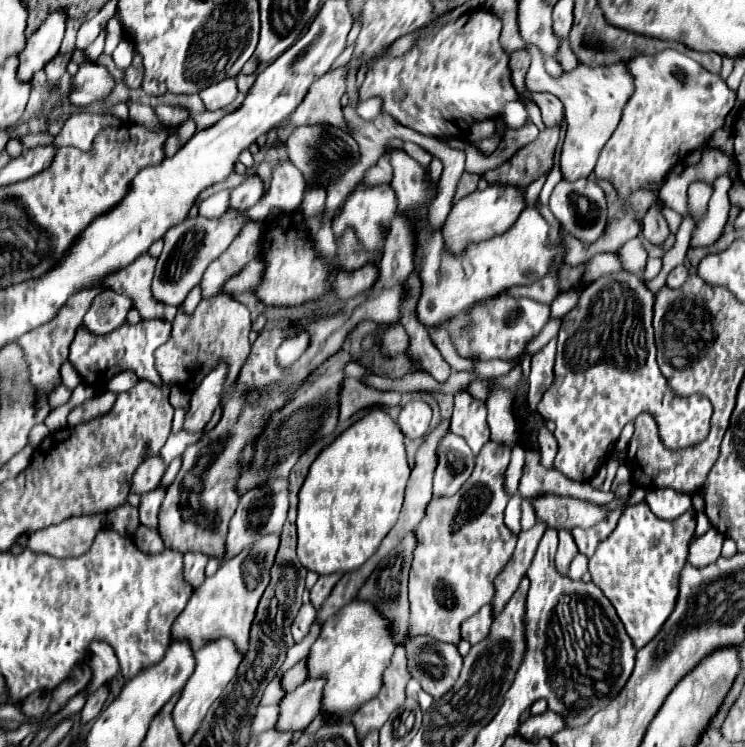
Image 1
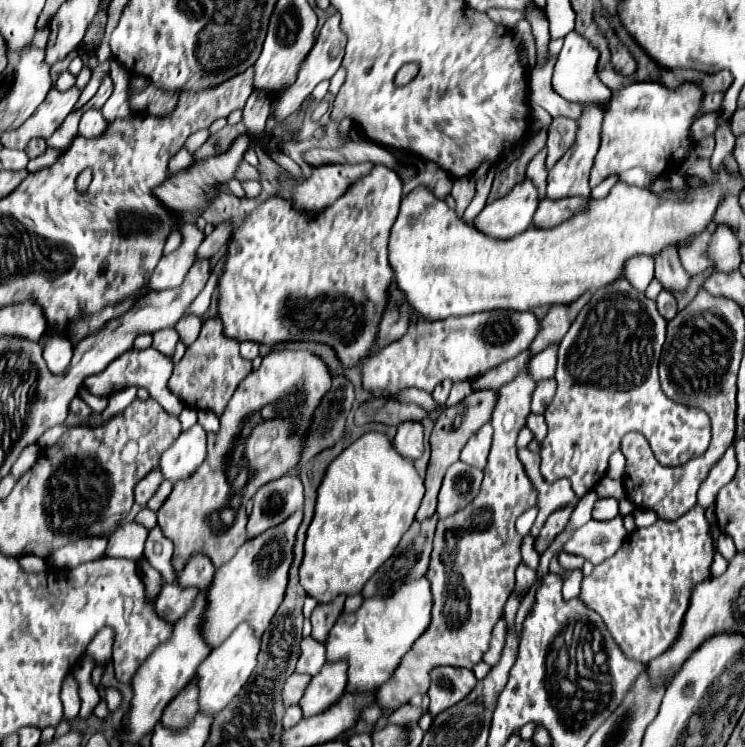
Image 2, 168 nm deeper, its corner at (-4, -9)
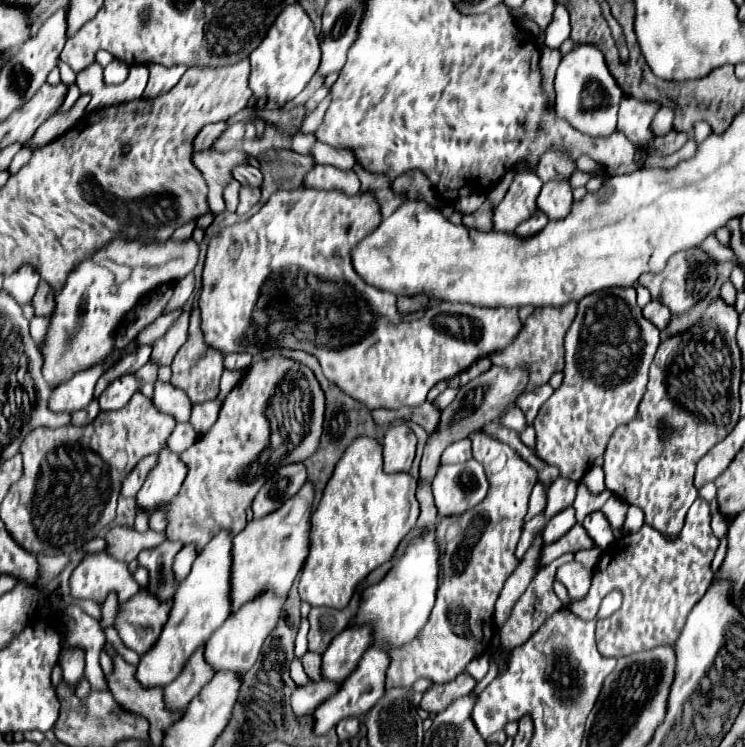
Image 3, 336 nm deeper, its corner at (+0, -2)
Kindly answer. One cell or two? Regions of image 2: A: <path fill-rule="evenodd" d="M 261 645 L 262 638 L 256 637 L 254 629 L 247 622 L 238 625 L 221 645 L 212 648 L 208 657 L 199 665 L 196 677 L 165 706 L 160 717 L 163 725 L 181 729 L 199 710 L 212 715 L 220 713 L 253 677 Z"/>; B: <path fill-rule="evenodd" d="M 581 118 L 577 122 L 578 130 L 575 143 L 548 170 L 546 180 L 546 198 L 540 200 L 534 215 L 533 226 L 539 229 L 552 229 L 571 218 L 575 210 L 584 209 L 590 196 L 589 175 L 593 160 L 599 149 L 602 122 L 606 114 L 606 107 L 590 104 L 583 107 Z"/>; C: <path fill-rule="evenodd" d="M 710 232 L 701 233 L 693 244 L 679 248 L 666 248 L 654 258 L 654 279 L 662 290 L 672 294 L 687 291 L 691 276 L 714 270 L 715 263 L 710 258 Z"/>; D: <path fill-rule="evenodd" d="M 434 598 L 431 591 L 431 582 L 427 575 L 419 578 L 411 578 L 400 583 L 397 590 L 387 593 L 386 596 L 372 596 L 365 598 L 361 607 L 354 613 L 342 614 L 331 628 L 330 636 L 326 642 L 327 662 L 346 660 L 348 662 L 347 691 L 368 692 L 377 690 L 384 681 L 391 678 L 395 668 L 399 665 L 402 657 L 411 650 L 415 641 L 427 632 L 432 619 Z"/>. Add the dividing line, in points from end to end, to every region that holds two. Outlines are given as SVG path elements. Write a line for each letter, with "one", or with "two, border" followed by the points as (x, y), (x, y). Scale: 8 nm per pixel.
A: two, border (197, 675), (197, 702), (200, 709)
B: two, border (546, 198), (557, 199), (580, 196), (587, 199)
C: two, border (679, 251), (679, 260), (682, 267), (692, 275)
D: one

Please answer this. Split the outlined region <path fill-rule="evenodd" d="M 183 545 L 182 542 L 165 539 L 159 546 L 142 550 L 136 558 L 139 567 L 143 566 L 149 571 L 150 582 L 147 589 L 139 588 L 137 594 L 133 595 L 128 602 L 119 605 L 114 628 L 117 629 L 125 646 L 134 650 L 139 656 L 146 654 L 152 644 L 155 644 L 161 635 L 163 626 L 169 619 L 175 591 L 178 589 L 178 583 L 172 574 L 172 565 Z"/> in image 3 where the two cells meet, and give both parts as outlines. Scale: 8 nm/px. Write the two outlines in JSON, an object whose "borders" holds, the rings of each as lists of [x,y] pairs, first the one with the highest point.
{"borders":[[[[165,539],[159,546],[142,550],[136,558],[139,567],[143,566],[149,571],[148,589],[160,601],[174,599],[178,583],[174,580],[172,565],[183,545],[182,542]]],[[[139,588],[128,602],[120,604],[114,628],[126,647],[139,656],[149,651],[159,639],[161,630],[169,619],[174,599],[160,601],[147,588]]]]}

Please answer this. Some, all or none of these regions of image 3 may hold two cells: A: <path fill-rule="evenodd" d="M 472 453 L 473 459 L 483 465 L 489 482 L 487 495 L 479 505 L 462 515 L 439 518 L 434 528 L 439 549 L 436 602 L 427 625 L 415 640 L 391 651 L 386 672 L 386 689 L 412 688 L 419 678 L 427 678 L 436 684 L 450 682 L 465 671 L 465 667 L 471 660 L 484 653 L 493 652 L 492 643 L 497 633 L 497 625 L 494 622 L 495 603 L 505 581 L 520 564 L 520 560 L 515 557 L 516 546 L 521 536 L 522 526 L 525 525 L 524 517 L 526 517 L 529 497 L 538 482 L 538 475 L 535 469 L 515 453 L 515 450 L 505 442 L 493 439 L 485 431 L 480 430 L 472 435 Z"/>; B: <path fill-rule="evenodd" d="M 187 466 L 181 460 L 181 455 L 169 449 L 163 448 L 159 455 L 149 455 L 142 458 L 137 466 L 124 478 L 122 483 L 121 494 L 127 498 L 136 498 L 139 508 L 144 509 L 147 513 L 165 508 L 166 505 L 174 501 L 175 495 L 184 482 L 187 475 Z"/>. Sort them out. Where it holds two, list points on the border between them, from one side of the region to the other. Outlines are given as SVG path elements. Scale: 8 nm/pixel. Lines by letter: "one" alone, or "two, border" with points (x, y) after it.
A: one
B: two, border (158, 455), (156, 463), (148, 471), (142, 485), (137, 490), (136, 497)

